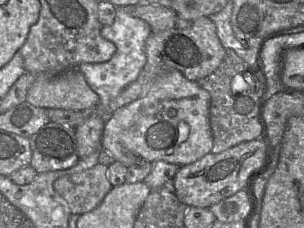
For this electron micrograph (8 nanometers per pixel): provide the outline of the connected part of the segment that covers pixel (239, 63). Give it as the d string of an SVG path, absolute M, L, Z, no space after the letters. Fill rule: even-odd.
M227 49L226 55L218 68L210 75L197 81L198 85L208 91L211 97L209 121L213 135L212 153L221 153L230 147L263 136L263 128L258 115L260 105L258 93L255 90L238 92L232 88L235 78L245 78L243 74L249 68L251 67L234 50Z

